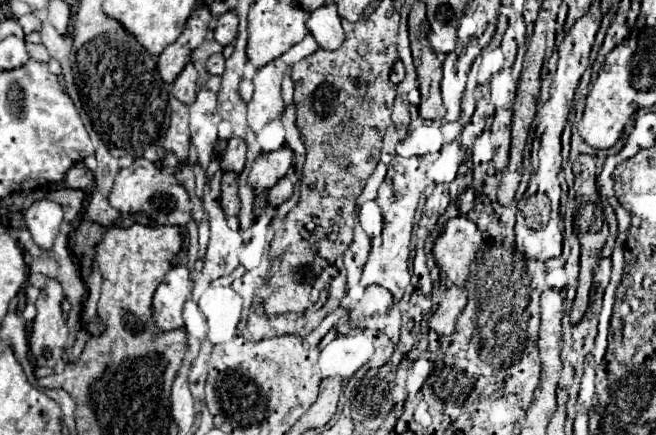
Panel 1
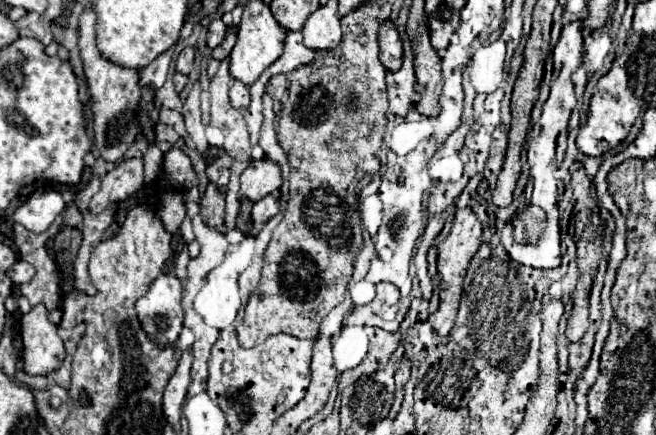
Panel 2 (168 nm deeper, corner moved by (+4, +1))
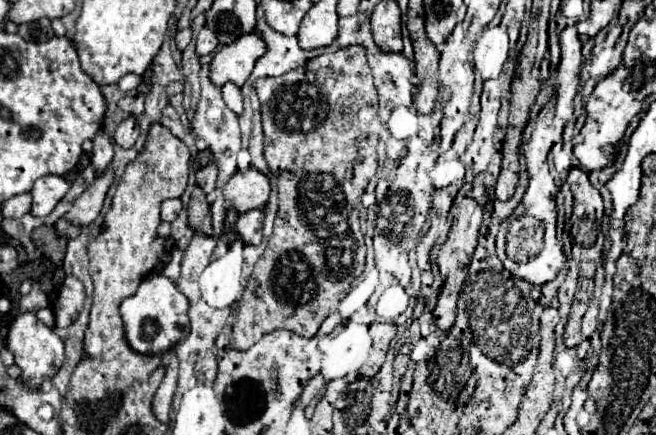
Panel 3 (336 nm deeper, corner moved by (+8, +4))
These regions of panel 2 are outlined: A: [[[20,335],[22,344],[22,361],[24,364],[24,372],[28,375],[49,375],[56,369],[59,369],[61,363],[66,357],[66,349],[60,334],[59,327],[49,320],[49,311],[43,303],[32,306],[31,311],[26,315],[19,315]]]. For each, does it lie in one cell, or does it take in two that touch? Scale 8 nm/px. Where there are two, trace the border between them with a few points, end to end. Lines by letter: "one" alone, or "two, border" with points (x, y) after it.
A: one

